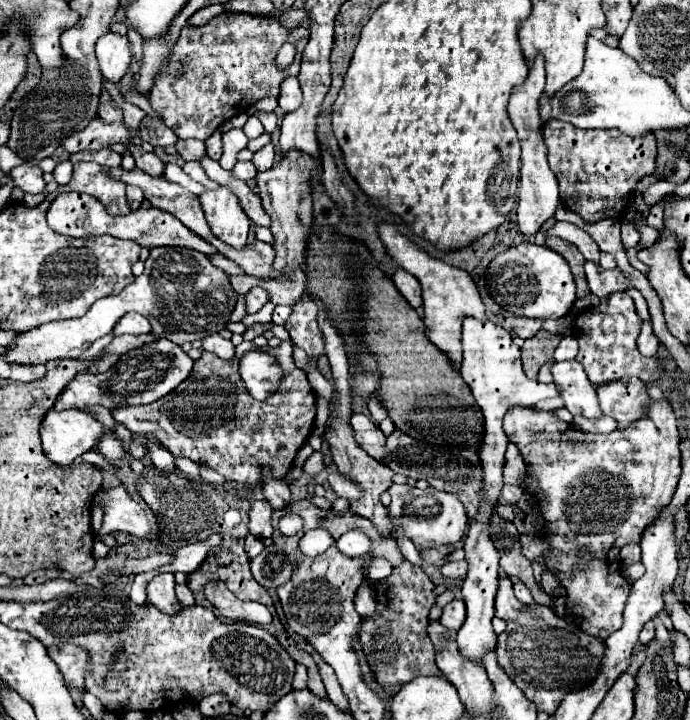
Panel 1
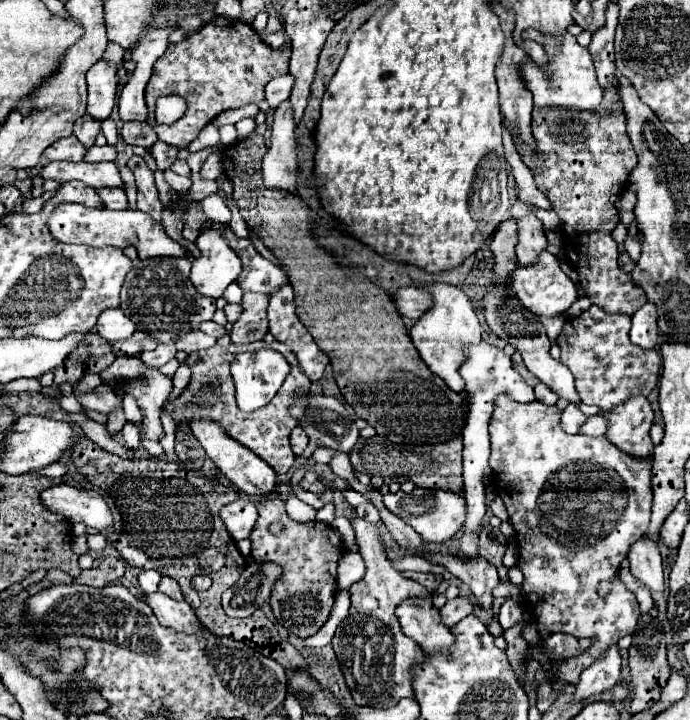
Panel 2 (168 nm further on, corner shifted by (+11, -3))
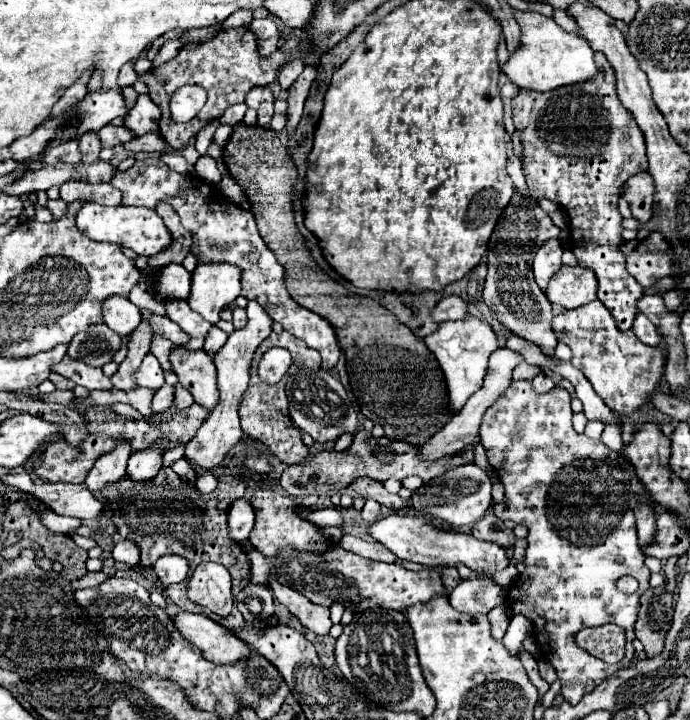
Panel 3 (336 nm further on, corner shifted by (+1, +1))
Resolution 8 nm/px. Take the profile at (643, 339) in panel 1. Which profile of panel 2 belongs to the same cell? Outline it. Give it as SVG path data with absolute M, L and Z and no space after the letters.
M646 302L636 314L632 316L630 340L640 348L654 348L658 340L658 326L656 326L656 306Z

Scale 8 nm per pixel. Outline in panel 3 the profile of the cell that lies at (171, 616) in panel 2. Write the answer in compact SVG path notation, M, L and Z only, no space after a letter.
M180 612L174 618L174 626L190 644L202 652L206 660L214 664L230 666L242 658L250 658L248 644L232 636L224 626L216 624L208 616Z

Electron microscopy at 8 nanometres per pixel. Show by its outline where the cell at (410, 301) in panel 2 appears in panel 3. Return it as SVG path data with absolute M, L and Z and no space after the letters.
M448 296L438 302L438 306L432 312L432 318L436 322L444 322L444 320L466 318L466 314L468 314L468 304L458 296Z

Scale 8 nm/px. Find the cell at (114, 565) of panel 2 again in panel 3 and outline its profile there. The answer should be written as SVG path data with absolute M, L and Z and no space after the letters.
M124 539L115 545L112 551L114 560L126 562L126 564L138 564L140 562L140 550L134 542Z

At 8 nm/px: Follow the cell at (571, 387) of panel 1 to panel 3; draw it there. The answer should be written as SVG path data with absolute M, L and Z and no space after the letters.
M514 192L514 198L502 212L502 218L498 220L488 242L488 276L484 284L484 302L496 314L496 318L510 332L538 344L548 356L552 356L556 346L556 336L550 328L554 314L546 294L534 282L530 262L534 258L534 250L554 236L560 236L560 228L552 224L550 216L538 206L538 202L530 196Z

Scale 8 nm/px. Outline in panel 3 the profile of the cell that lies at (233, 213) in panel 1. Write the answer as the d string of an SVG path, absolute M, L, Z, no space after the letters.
M200 264L192 274L188 304L210 324L220 320L220 310L240 296L241 269L232 264Z

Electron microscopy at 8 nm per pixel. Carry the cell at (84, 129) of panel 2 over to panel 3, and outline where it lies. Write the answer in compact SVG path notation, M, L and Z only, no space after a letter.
M86 132L80 136L78 140L80 150L82 150L82 162L96 162L98 154L100 154L100 140L96 132Z

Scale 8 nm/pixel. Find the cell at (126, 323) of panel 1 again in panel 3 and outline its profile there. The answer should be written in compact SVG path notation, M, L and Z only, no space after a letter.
M122 296L106 298L106 302L102 304L102 314L104 322L120 336L132 334L142 320L140 310L128 298Z

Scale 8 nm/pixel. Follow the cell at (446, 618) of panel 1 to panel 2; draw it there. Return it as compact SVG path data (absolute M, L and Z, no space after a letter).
M454 598L454 600L448 600L442 610L440 610L440 616L444 620L444 626L452 628L456 622L460 622L464 616L468 616L472 612L472 600L466 600L466 598Z

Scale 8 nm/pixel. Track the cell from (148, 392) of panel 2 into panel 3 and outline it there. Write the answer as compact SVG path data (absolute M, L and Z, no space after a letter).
M148 448L144 452L136 452L130 456L126 474L136 482L152 480L158 474L160 466L162 466L162 450Z

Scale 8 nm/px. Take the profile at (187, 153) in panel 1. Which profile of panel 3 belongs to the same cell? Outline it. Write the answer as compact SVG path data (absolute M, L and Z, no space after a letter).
M146 134L146 136L140 136L140 138L126 142L124 148L128 152L160 152L162 154L166 148L166 142L158 134Z

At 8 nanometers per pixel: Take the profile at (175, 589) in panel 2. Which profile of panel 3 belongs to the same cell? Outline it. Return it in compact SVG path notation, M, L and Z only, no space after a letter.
M166 554L158 558L158 562L154 564L154 572L162 586L178 584L188 576L188 562L186 558L178 558L178 554Z

